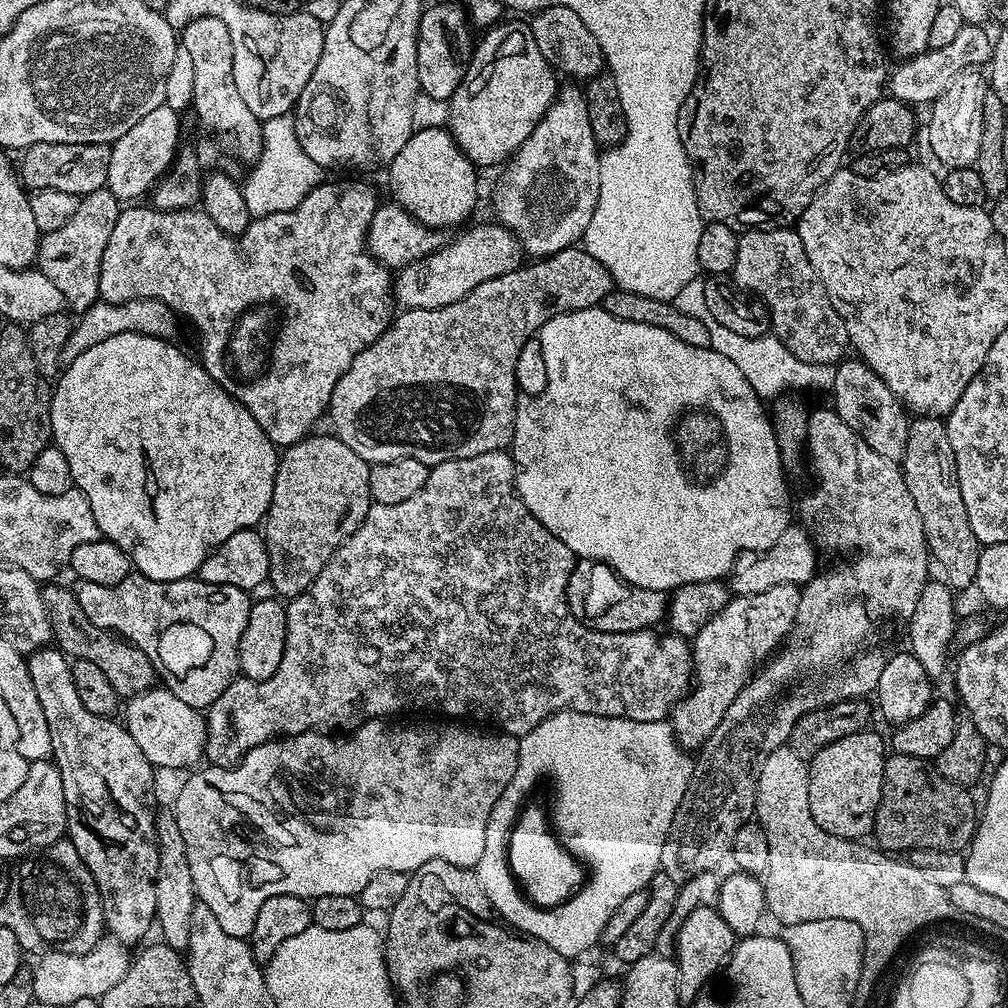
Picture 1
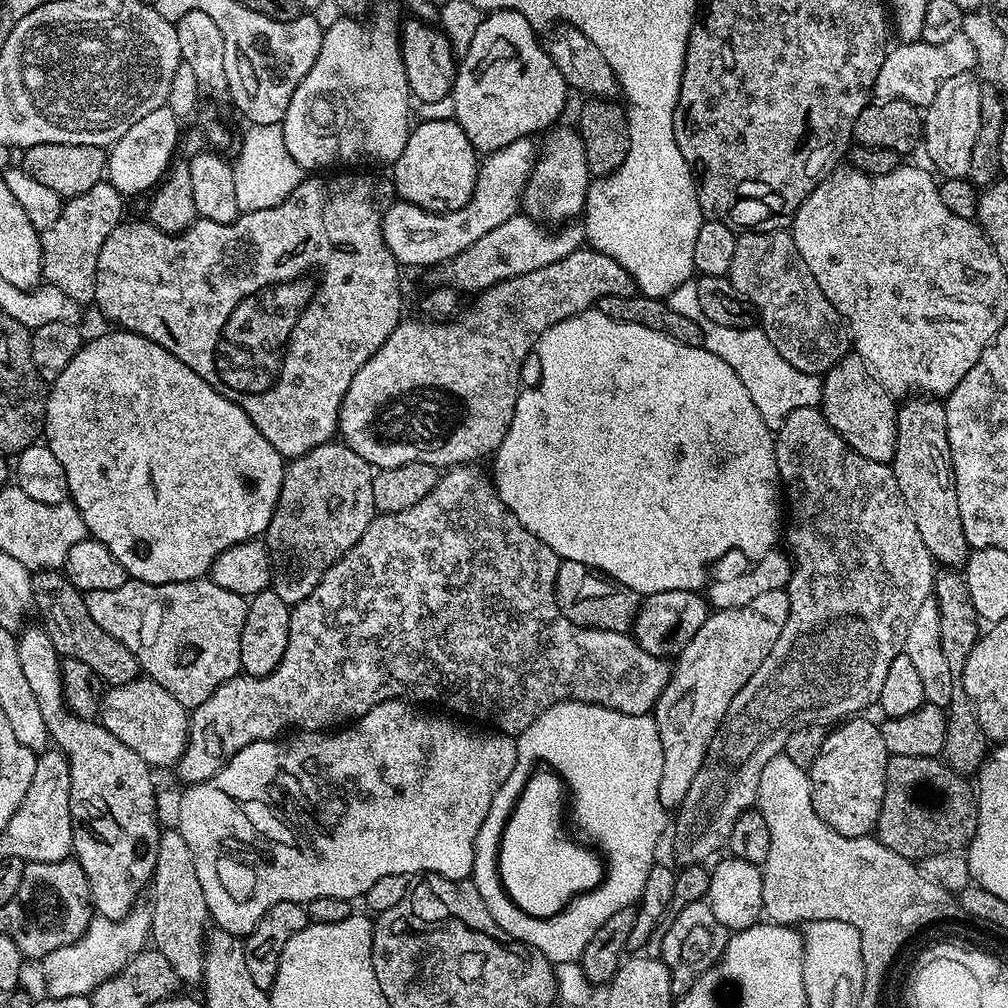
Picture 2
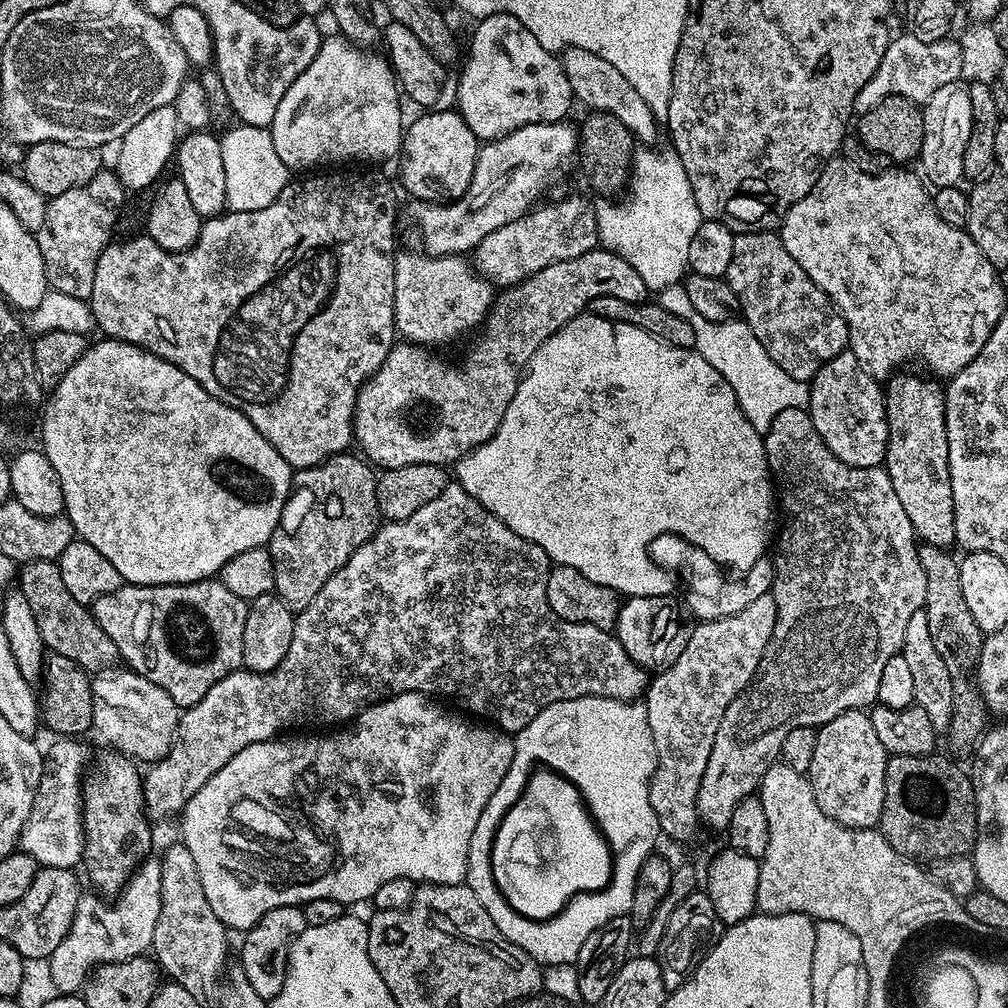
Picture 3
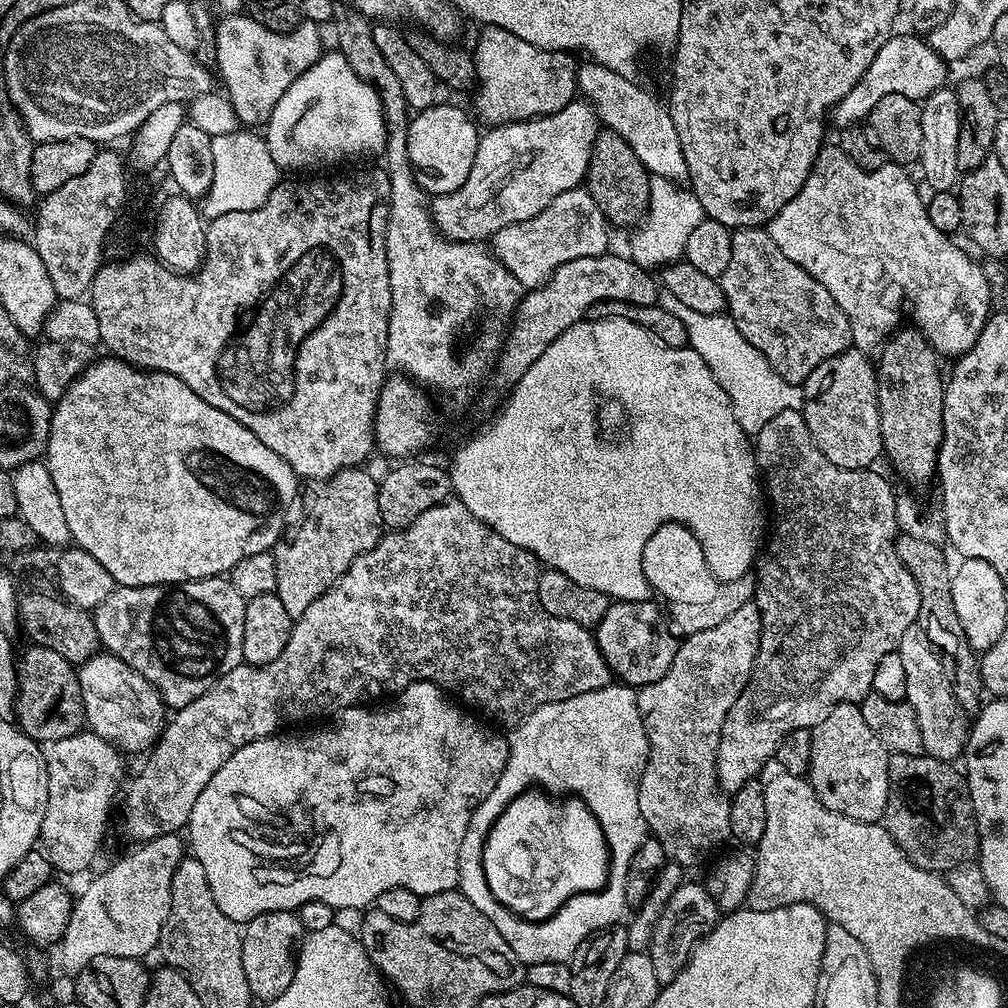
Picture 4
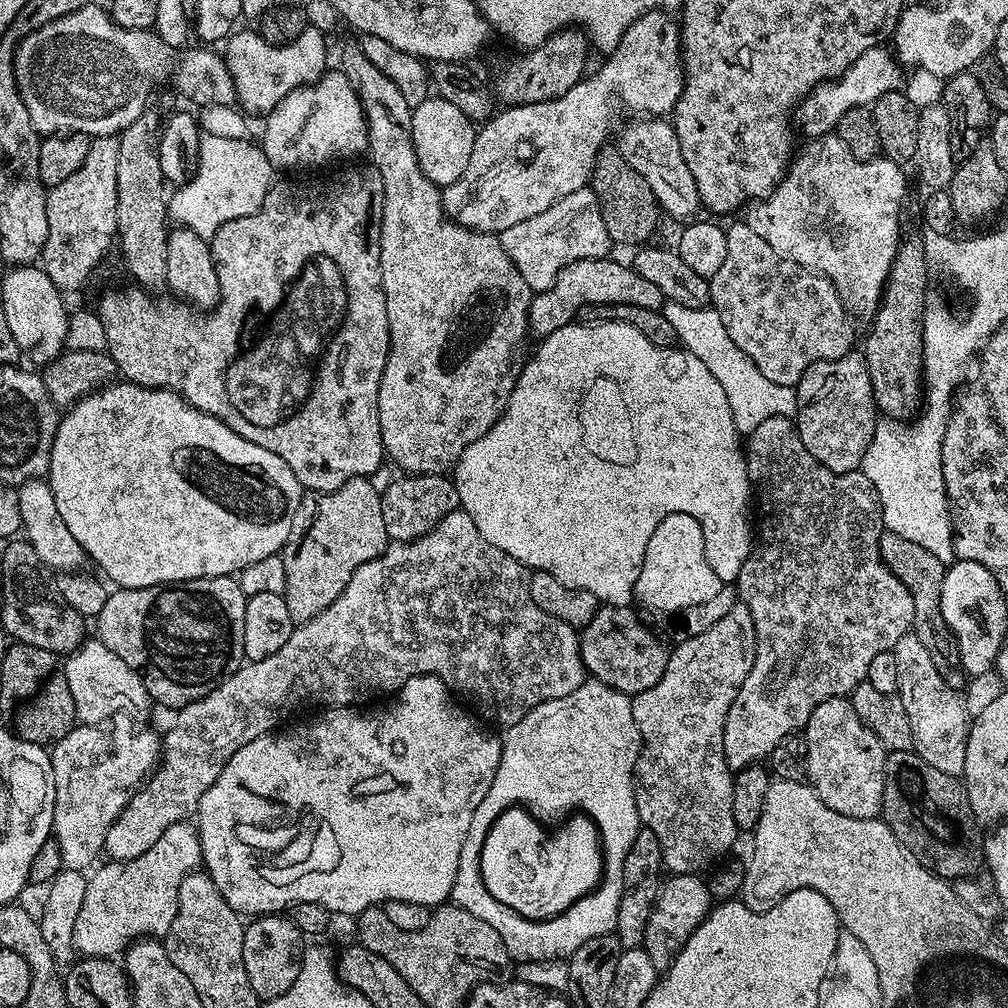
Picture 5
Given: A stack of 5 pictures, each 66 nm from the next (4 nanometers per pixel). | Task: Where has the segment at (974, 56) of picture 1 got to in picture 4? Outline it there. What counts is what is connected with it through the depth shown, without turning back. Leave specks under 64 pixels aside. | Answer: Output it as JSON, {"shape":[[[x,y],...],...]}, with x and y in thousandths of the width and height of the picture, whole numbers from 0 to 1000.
{"shape":[[[888,33],[871,54],[867,61],[863,62],[859,72],[852,78],[839,93],[839,97],[832,100],[825,110],[825,117],[828,117],[830,126],[842,126],[849,122],[858,120],[862,111],[867,107],[873,97],[880,93],[895,93],[908,100],[920,98],[920,95],[936,86],[941,76],[939,61],[924,48],[918,39],[913,39],[903,34]]]}

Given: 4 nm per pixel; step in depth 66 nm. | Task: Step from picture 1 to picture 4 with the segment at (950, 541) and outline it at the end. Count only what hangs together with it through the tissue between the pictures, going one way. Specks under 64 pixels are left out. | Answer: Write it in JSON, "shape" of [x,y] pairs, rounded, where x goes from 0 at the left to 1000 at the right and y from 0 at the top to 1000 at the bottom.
{"shape":[[[907,323],[890,326],[874,342],[869,357],[869,390],[871,391],[872,419],[875,424],[876,449],[882,452],[892,470],[901,477],[915,482],[929,472],[930,450],[937,434],[935,403],[937,402],[938,376],[933,371],[931,351],[913,327]]]}

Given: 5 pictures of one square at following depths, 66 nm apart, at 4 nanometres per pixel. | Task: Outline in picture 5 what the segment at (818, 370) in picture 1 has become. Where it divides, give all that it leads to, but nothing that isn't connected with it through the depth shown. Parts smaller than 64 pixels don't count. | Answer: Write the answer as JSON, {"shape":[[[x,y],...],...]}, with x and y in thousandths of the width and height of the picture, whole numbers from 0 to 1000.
{"shape":[[[660,299],[658,312],[665,323],[672,328],[680,348],[688,351],[699,360],[708,375],[720,390],[729,425],[736,433],[746,430],[763,415],[772,413],[785,416],[791,409],[791,393],[787,384],[774,383],[765,379],[749,363],[742,351],[728,342],[710,308],[706,305],[692,306],[676,304],[667,299]]]}

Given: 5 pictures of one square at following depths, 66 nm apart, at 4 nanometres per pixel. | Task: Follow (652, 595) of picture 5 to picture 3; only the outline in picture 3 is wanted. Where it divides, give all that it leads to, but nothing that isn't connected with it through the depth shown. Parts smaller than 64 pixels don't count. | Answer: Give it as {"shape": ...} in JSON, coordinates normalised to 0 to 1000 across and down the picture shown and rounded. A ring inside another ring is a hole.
{"shape":[[[667,528],[651,531],[643,543],[643,548],[651,560],[666,567],[674,567],[681,577],[681,599],[694,617],[710,616],[735,606],[749,594],[761,590],[766,583],[769,561],[765,555],[758,553],[741,567],[732,572],[717,573],[715,561],[712,561],[695,543],[681,538],[675,531]],[[674,566],[674,567],[673,567]],[[732,575],[732,576],[731,576]]]}

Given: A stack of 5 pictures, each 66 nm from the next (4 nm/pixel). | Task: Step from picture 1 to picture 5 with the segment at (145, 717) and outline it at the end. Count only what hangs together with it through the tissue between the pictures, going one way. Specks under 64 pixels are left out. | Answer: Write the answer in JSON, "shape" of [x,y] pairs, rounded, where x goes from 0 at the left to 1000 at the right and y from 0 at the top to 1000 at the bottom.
{"shape":[[[97,633],[84,634],[75,646],[66,648],[64,655],[67,656],[64,659],[63,656],[62,666],[65,673],[65,681],[69,681],[69,692],[73,692],[75,713],[80,719],[102,719],[115,712],[110,710],[115,710],[118,706],[143,706],[149,701],[147,686],[141,673],[136,667],[129,665],[129,661],[125,661],[125,657],[121,657],[121,653],[117,653],[117,649],[113,649],[113,645],[106,643]]]}

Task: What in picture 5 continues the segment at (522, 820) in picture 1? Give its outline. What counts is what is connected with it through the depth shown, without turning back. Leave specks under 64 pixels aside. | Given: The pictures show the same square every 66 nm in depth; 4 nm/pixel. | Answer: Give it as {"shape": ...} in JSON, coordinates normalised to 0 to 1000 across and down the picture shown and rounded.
{"shape":[[[573,798],[573,804],[546,804],[554,808],[552,817],[530,817],[518,806],[504,806],[500,812],[490,808],[482,821],[482,829],[478,831],[474,845],[476,867],[472,867],[472,875],[480,875],[488,893],[500,901],[504,901],[506,911],[514,911],[516,915],[526,915],[526,919],[542,919],[565,903],[565,895],[573,891],[589,891],[599,883],[601,869],[603,869],[603,849],[601,849],[601,829],[595,827],[597,821],[585,802]]]}

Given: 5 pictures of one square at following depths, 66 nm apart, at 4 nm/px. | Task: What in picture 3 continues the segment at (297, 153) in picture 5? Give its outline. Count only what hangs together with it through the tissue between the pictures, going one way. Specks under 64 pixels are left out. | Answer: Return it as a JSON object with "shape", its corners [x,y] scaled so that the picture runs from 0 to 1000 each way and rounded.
{"shape":[[[338,35],[318,39],[312,62],[292,77],[272,109],[268,124],[272,150],[287,169],[313,169],[316,163],[337,165],[340,159],[390,158],[403,130],[397,99],[393,72],[380,55],[372,56]]]}

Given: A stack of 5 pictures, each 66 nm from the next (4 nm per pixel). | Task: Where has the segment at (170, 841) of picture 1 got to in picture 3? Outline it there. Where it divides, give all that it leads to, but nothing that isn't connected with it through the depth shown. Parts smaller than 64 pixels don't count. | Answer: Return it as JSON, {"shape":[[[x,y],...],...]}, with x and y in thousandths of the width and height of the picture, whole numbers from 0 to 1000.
{"shape":[[[181,835],[169,838],[158,854],[161,859],[161,903],[157,903],[157,915],[153,918],[150,947],[170,975],[181,977],[196,990],[199,998],[206,998],[214,987],[219,987],[218,972],[220,976],[227,955],[227,922],[222,920],[216,907],[208,903],[204,883],[200,883],[200,871],[196,871],[196,859],[192,859],[192,850]]]}

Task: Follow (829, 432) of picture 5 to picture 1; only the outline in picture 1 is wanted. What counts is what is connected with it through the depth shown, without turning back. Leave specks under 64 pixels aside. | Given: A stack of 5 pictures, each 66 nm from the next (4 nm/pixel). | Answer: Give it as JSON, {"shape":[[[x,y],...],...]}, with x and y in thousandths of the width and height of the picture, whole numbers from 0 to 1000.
{"shape":[[[838,355],[832,358],[828,380],[823,388],[824,400],[830,411],[867,446],[867,450],[875,450],[875,454],[893,458],[899,449],[902,410],[893,396],[871,375],[871,371],[852,355]]]}

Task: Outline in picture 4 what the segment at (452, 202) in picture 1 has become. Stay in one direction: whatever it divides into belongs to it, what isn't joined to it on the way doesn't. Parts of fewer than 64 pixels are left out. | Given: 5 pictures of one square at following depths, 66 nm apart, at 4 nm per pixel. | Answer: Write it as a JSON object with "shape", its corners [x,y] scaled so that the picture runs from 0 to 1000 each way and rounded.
{"shape":[[[434,101],[416,108],[405,120],[405,163],[415,185],[426,195],[446,192],[466,177],[466,165],[470,165],[477,132],[472,131],[473,120],[465,115],[448,103]]]}

